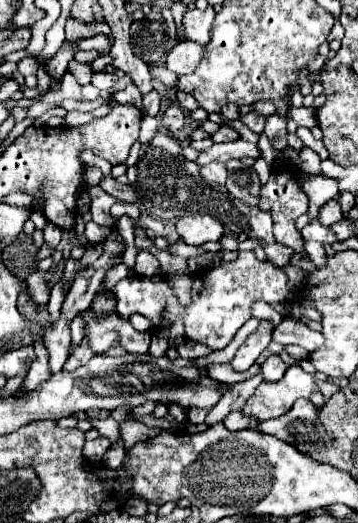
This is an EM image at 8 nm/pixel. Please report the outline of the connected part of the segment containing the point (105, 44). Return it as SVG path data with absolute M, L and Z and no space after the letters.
M98 34L91 38L82 38L73 44L77 50L99 50L107 55L110 51L110 41L104 34Z

